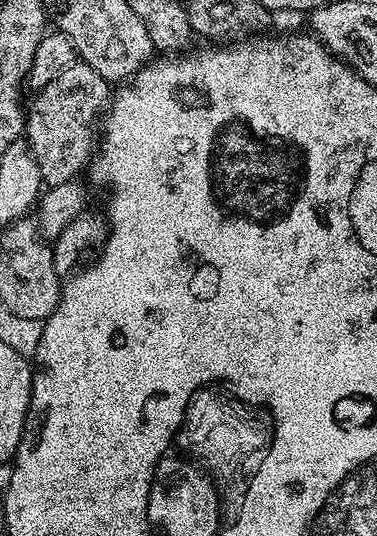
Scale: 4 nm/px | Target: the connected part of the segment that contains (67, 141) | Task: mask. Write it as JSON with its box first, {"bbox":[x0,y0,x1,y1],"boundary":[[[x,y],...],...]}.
{"bbox":[23,63,110,187],"boundary":[[[83,63],[72,64],[62,71],[57,78],[51,79],[47,85],[35,90],[32,106],[26,109],[23,136],[26,138],[28,150],[38,163],[38,171],[42,175],[44,185],[51,187],[58,183],[66,183],[79,178],[86,166],[93,160],[94,150],[98,145],[98,122],[110,104],[110,85],[94,67]]]}

